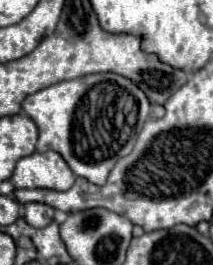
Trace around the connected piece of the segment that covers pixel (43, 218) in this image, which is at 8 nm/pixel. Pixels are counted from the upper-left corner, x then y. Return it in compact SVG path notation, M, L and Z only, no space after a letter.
M30 202L30 204L26 204L24 208L26 208L24 218L26 218L26 222L28 222L30 226L34 226L34 228L44 228L44 226L48 226L48 224L52 222L52 218L54 218L54 208L48 206L48 204Z

